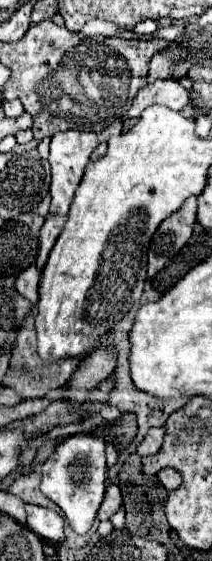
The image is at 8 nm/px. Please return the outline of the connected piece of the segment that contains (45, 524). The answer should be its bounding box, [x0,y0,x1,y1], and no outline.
[25,503,65,543]

